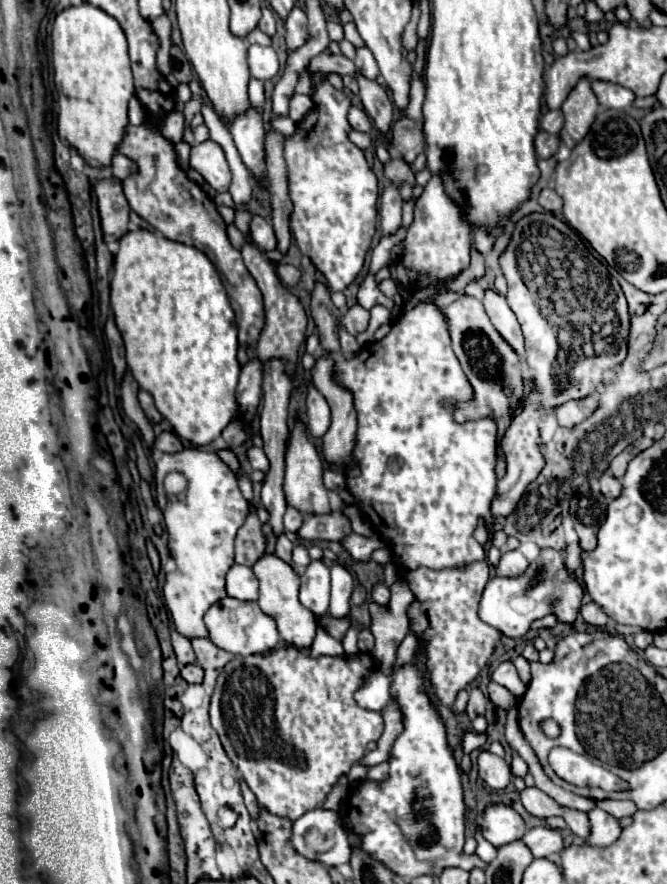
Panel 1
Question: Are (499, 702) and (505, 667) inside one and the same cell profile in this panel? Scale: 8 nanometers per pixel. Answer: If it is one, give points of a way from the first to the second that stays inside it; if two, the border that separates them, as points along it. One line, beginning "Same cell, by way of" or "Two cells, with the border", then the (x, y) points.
Two cells, with the border (491, 681), (496, 682), (496, 684), (499, 684), (500, 686), (504, 686), (504, 688), (510, 690), (510, 692), (514, 696)

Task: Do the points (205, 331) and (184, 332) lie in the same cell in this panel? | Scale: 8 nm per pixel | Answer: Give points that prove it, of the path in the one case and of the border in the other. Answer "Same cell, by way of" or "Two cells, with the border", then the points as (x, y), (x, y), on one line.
Same cell, by way of (195, 334)

